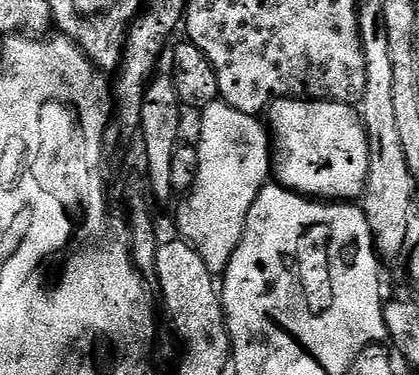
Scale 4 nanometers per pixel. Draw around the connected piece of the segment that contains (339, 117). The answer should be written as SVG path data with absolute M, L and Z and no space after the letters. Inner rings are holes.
M280 98L267 111L267 129L271 135L271 174L276 185L314 200L357 200L364 195L369 141L356 105Z

